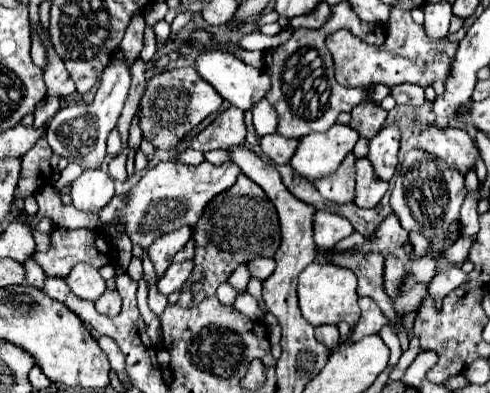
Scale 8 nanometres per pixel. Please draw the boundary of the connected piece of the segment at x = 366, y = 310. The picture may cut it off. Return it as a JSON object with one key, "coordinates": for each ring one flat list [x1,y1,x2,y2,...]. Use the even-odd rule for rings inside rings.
{"coordinates":[[365,296,365,298,358,300,358,304,361,306,361,320,353,328,351,340,359,340,361,336,377,334,383,324,389,324,389,320,385,318,385,314,381,312,381,308,377,306,377,302,373,298,367,298]]}

